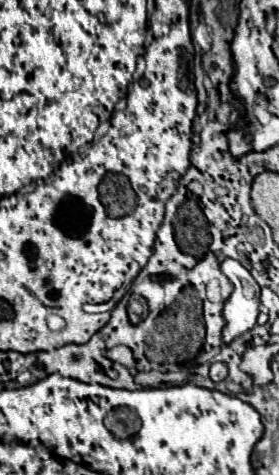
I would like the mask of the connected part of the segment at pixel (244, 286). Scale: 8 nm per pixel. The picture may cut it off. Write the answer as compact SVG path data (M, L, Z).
M227 258L221 264L221 270L233 284L233 292L223 309L225 328L221 330L221 338L223 342L233 342L233 338L239 338L243 332L251 330L257 324L261 290L251 272L237 260Z

